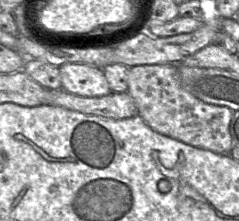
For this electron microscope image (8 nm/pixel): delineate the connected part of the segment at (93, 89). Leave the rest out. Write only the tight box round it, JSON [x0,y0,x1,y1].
[59,63,112,96]

